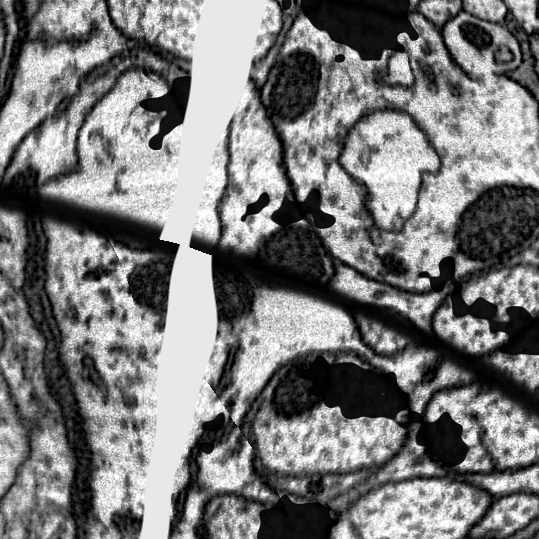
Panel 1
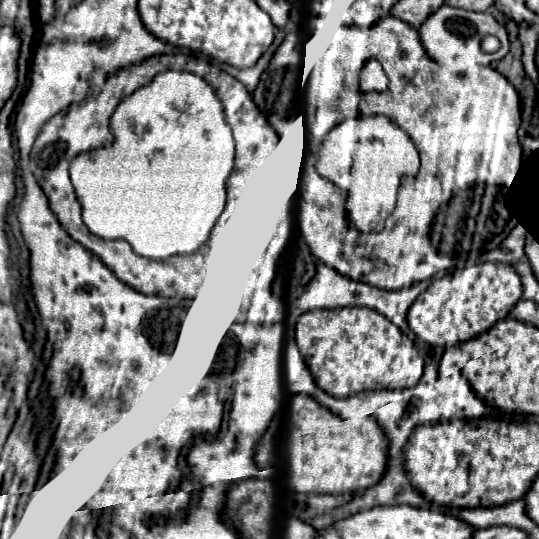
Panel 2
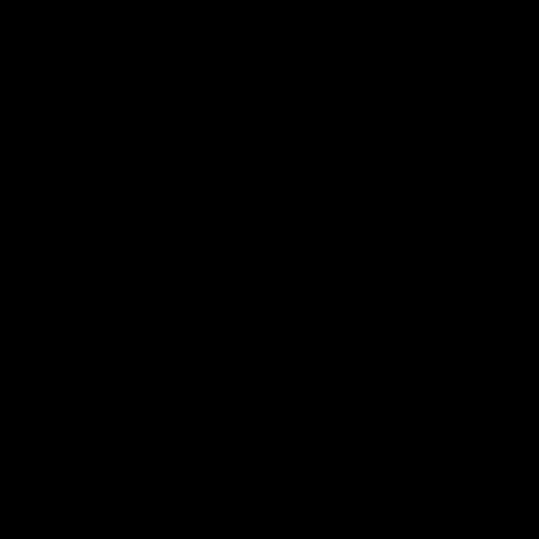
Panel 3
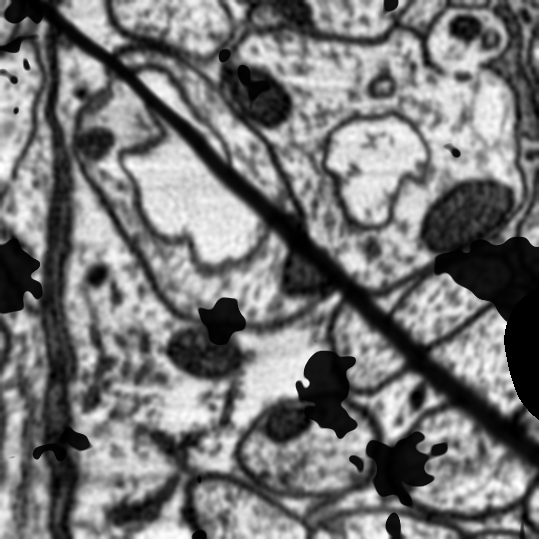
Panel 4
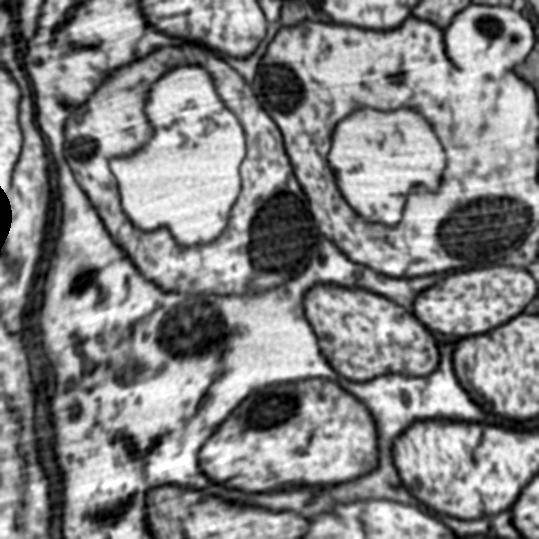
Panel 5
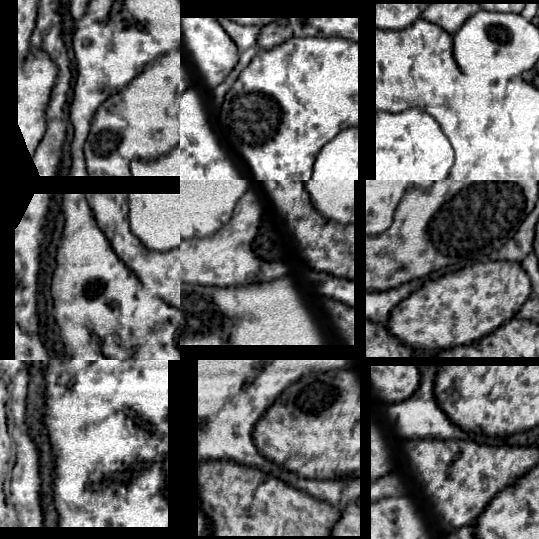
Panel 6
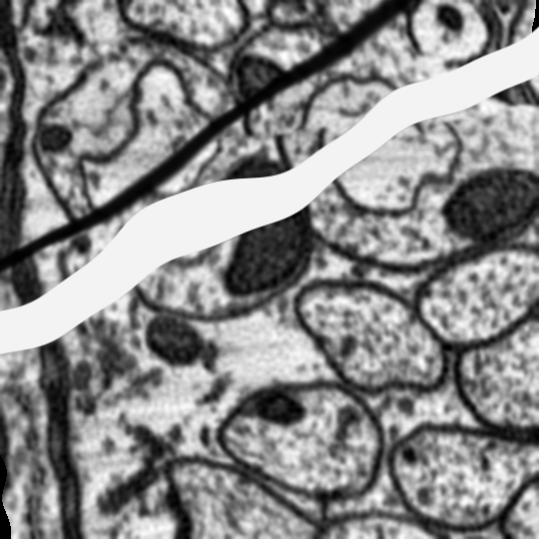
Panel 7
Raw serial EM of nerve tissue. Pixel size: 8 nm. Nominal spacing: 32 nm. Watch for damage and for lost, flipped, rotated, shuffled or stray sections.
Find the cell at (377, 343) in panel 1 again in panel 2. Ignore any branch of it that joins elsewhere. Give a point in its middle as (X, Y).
(353, 351)

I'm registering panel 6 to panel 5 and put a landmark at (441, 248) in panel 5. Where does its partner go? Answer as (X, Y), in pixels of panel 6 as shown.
(431, 247)

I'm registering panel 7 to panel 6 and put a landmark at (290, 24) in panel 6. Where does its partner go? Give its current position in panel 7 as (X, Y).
(305, 10)

